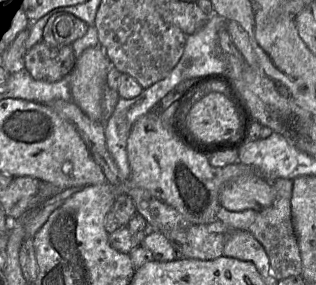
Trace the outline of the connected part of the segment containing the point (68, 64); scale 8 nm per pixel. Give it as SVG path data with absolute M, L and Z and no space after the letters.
M40 42L25 54L24 68L35 80L56 82L72 72L76 61L72 46L52 49Z

